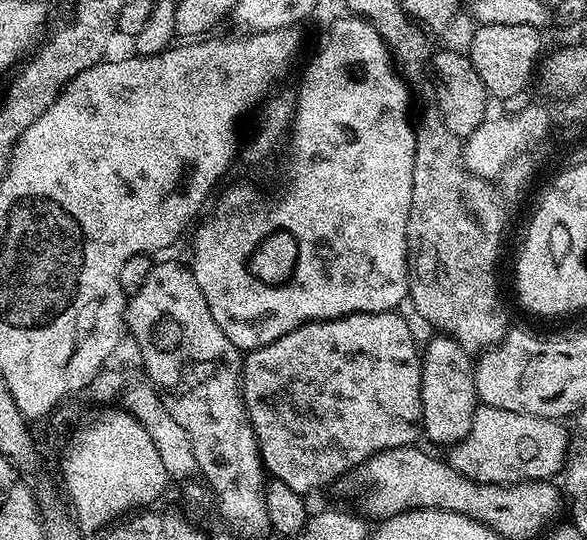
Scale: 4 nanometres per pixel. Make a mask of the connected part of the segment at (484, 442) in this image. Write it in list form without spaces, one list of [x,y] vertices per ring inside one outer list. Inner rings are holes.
[[[478,404],[471,431],[448,450],[447,464],[481,485],[518,485],[520,481],[544,481],[558,476],[571,452],[569,433],[560,420]]]

